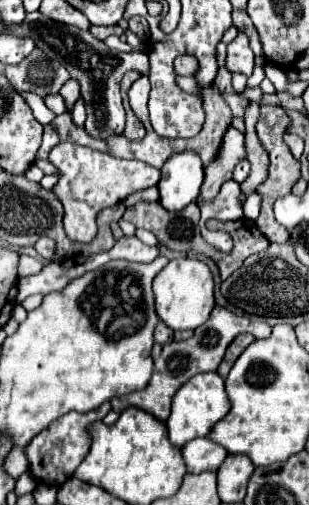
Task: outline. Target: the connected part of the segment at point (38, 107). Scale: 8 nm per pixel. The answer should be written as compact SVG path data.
M26 92L26 94L22 94L24 96L24 100L30 104L30 108L32 108L32 112L34 112L34 116L38 118L38 122L40 124L50 124L54 118L56 118L56 114L44 104L44 100L38 100L38 96L34 96L34 94L30 94L30 92Z

